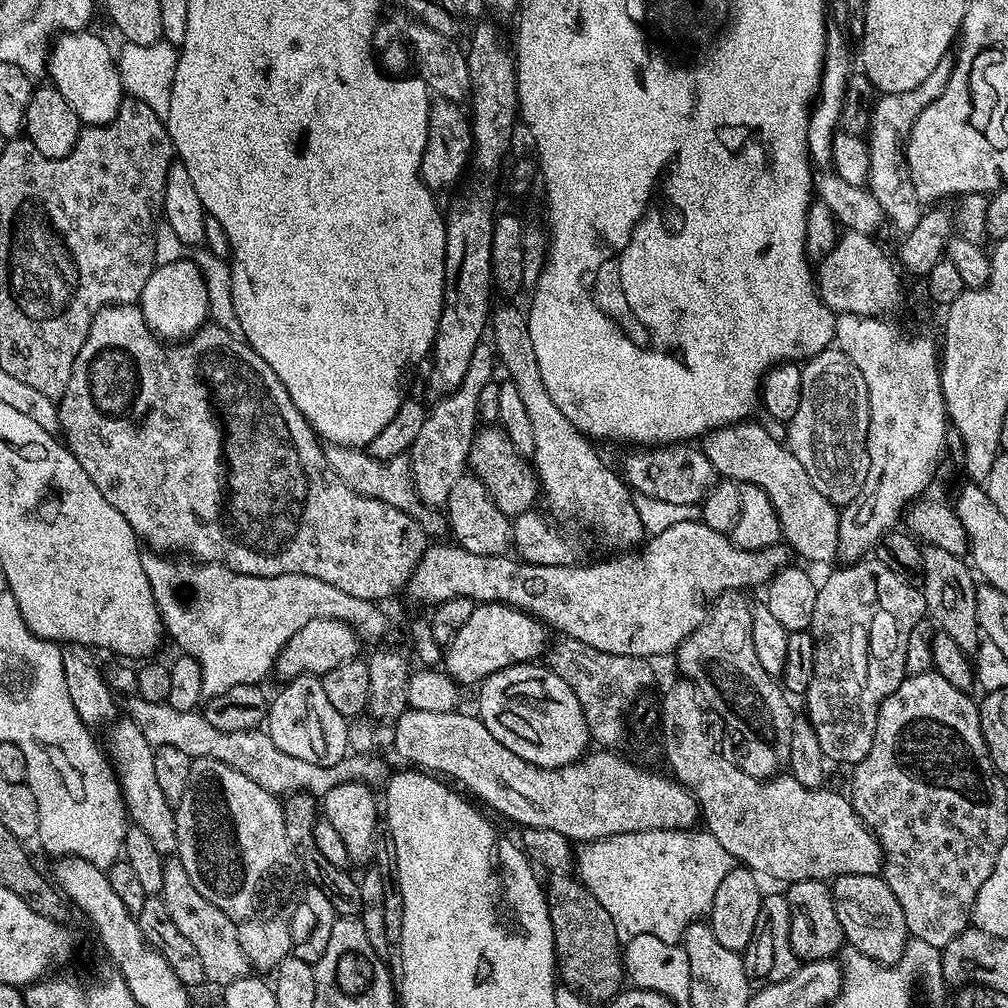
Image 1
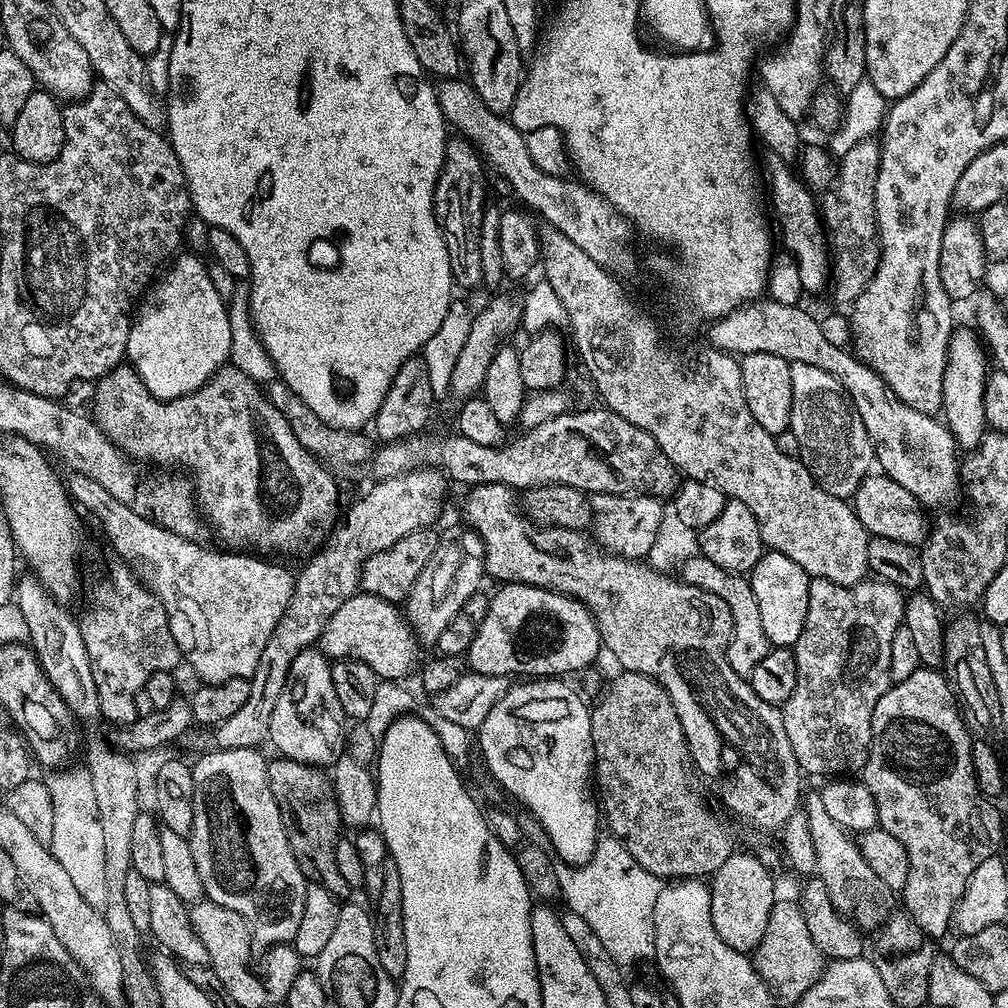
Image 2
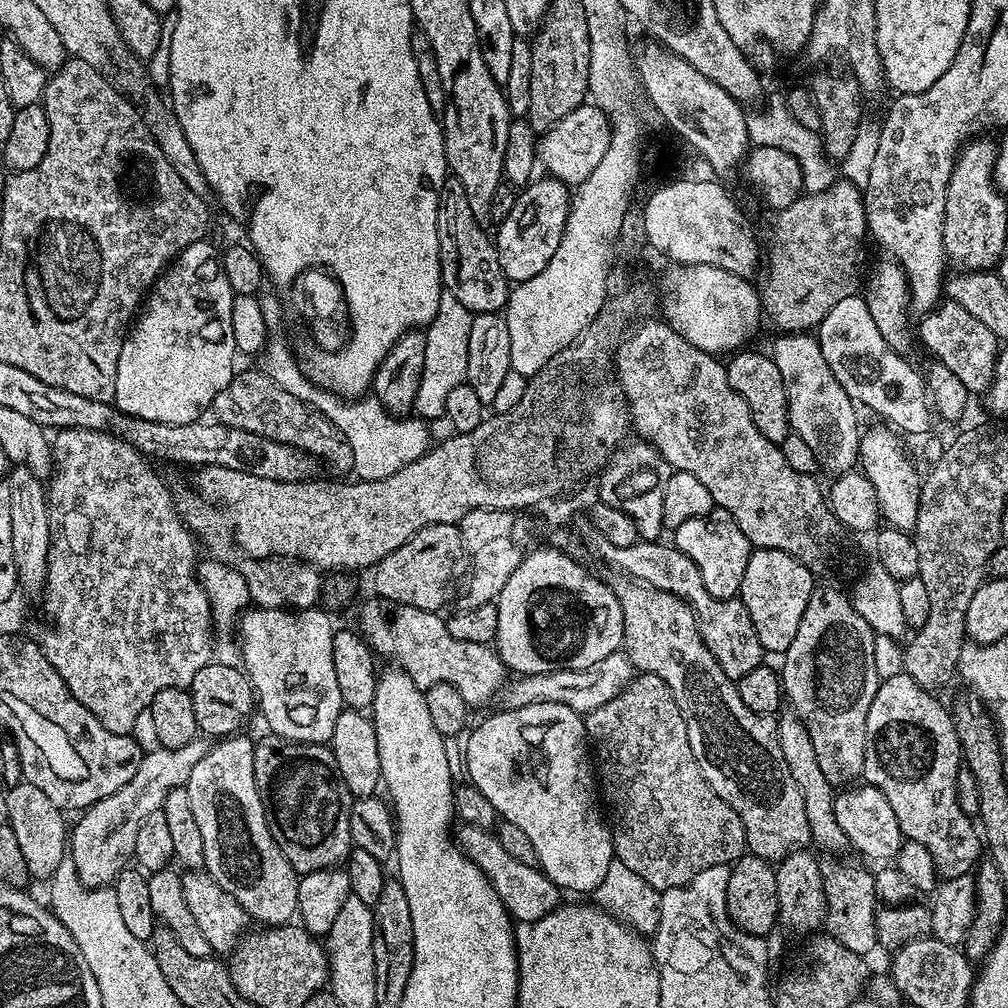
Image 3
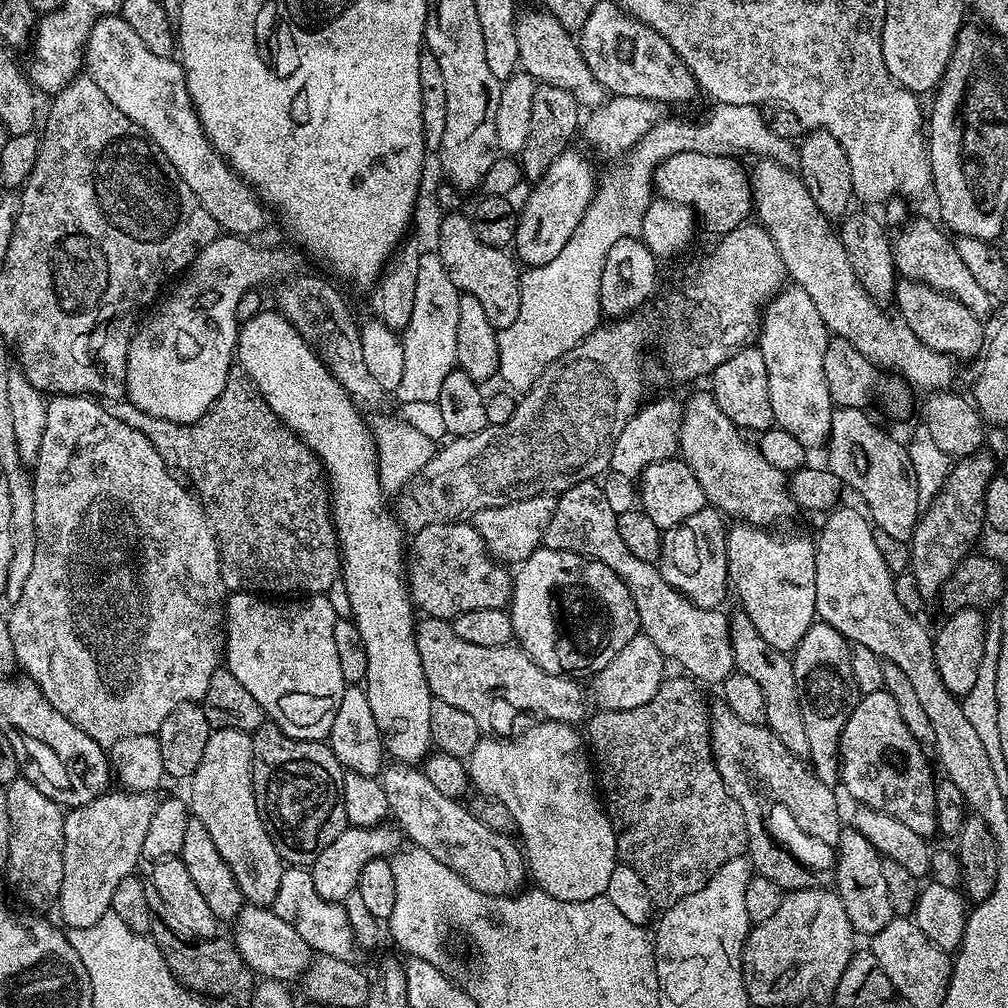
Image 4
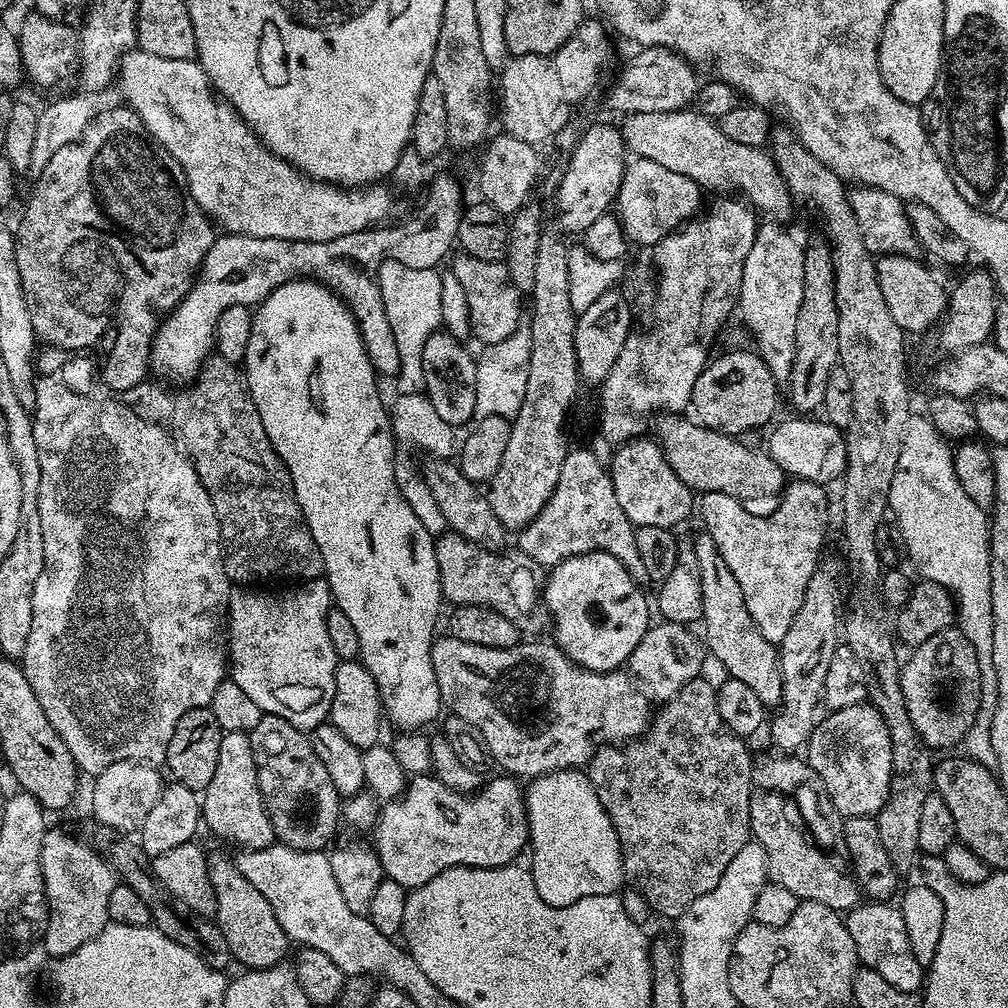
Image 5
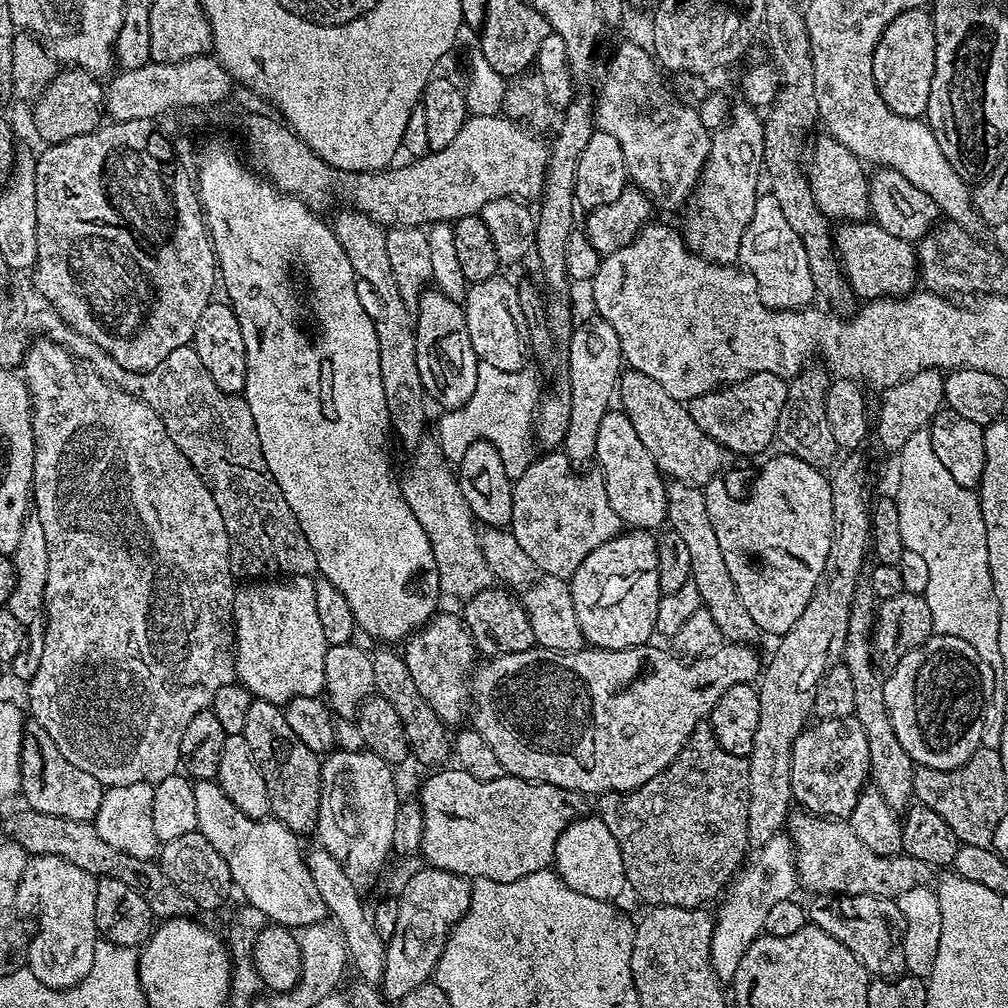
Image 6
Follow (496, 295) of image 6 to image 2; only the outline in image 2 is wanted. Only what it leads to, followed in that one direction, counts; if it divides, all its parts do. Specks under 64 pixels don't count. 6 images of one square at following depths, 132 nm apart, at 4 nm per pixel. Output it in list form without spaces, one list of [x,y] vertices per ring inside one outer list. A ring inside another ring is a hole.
[[[463,138],[449,139],[444,148],[444,165],[440,168],[436,189],[432,192],[432,208],[436,211],[440,229],[444,231],[446,250],[452,263],[452,279],[457,289],[472,288],[476,280],[478,284],[476,237],[480,235],[480,223],[486,207],[483,167],[481,157],[469,141]]]

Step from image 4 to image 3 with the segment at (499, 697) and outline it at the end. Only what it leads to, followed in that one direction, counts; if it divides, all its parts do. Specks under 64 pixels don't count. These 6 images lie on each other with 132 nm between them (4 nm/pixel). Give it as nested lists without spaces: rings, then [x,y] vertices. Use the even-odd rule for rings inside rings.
[[[371,598],[360,608],[358,631],[377,657],[384,656],[389,665],[405,672],[414,686],[426,689],[435,684],[449,684],[462,694],[470,706],[488,704],[497,699],[506,684],[506,669],[495,647],[478,642],[461,642],[450,635],[445,617],[440,612],[418,610],[398,602]]]

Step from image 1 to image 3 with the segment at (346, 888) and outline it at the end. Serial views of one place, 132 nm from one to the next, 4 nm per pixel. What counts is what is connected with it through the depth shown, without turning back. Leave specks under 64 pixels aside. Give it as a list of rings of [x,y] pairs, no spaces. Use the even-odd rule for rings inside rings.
[[[267,735],[255,741],[254,778],[264,800],[264,813],[268,815],[272,836],[282,854],[298,874],[343,865],[354,847],[350,838],[350,806],[354,797],[342,782],[331,747],[324,744],[298,744],[282,736]]]

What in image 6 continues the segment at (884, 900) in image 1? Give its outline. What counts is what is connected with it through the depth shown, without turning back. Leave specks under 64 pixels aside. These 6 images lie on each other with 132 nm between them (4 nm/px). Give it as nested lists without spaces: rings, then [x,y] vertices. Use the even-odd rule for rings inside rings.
[[[672,480],[666,490],[666,506],[668,507],[667,527],[686,541],[692,571],[690,582],[698,586],[702,607],[708,611],[710,618],[714,618],[714,623],[718,625],[718,630],[722,630],[725,641],[751,645],[752,639],[761,635],[761,630],[754,622],[754,618],[750,618],[746,606],[742,606],[742,598],[738,598],[734,578],[730,578],[730,570],[726,570],[726,558],[722,558],[722,550],[718,547],[714,522],[710,522],[703,491],[697,485],[685,484],[682,480]]]

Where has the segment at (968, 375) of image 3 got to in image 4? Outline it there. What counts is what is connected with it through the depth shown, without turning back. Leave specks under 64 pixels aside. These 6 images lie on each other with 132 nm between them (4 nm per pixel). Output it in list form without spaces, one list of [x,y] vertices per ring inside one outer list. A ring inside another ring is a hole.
[[[903,278],[897,279],[894,305],[895,311],[910,326],[910,330],[923,344],[930,346],[930,350],[938,350],[942,354],[963,362],[971,356],[979,357],[985,351],[986,334],[984,336],[985,321],[975,316],[962,302],[926,286],[922,282],[914,282]]]

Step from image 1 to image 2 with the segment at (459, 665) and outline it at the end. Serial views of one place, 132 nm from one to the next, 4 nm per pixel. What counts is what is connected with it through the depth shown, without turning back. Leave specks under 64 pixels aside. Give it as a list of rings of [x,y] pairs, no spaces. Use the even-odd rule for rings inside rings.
[[[504,584],[491,593],[482,626],[474,634],[466,653],[467,667],[478,674],[507,676],[509,678],[564,678],[567,672],[580,672],[588,668],[602,652],[600,630],[596,618],[580,600],[555,592],[549,588],[539,588],[529,584]]]

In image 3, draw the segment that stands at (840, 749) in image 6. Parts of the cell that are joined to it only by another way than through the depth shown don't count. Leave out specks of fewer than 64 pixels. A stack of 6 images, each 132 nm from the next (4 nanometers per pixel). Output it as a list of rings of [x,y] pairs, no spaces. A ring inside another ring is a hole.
[[[907,671],[880,681],[874,702],[870,702],[870,714],[866,714],[863,779],[886,794],[886,802],[890,802],[894,818],[898,818],[902,834],[914,842],[922,842],[934,858],[937,873],[944,880],[949,880],[955,876],[967,876],[973,871],[982,856],[982,836],[973,817],[966,815],[958,806],[956,779],[962,771],[960,739],[953,713],[948,713],[943,702],[936,698]]]

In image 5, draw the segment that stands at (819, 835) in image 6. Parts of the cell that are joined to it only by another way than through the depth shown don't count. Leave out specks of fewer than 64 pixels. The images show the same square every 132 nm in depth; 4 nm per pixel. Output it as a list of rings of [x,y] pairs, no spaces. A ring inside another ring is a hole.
[[[757,763],[752,773],[752,800],[756,808],[750,808],[750,826],[755,843],[760,844],[768,855],[768,879],[771,883],[790,890],[800,901],[822,902],[822,906],[830,906],[835,912],[844,914],[861,903],[862,893],[855,876],[844,876],[832,860],[824,860],[816,848],[812,848],[812,840],[808,840],[808,832],[804,832],[804,824],[800,824],[800,816],[796,816],[796,808],[784,800],[784,796],[768,796],[768,772]]]

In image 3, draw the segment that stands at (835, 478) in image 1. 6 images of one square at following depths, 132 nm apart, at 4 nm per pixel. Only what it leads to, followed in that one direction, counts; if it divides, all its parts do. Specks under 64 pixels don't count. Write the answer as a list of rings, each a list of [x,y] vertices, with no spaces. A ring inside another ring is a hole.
[[[780,334],[777,337],[770,355],[786,386],[792,432],[810,446],[823,471],[832,472],[833,477],[853,471],[858,464],[862,435],[862,427],[856,421],[857,405],[846,394],[846,390],[842,390],[838,378],[834,378],[834,370],[826,366],[820,341],[815,335]]]

